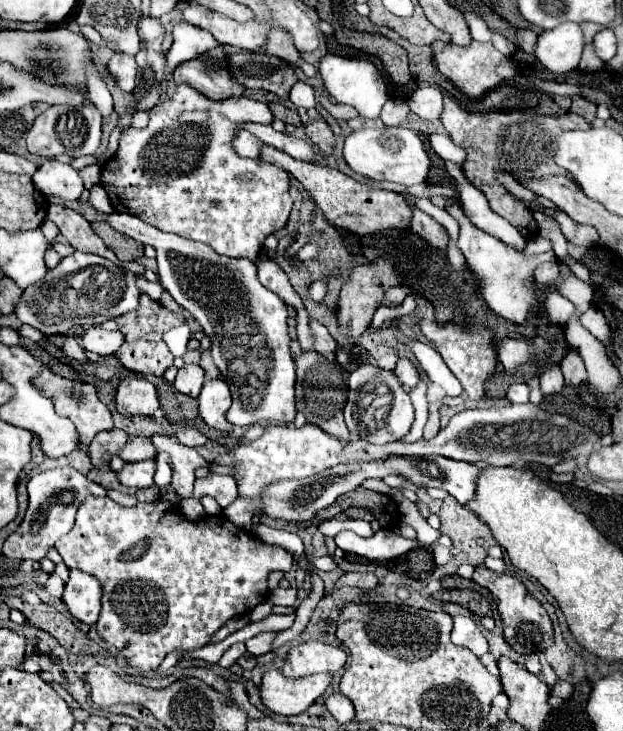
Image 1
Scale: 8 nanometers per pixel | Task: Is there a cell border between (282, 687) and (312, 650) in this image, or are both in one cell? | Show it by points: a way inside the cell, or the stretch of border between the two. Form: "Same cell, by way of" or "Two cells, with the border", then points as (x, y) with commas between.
Two cells, with the border (282, 672), (283, 675), (288, 676), (289, 679), (300, 679), (304, 676), (321, 673), (330, 673), (332, 676)

